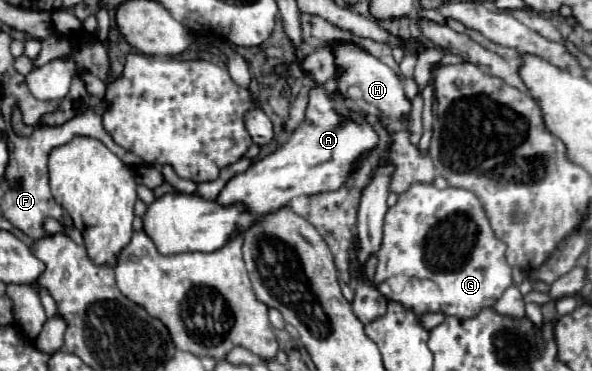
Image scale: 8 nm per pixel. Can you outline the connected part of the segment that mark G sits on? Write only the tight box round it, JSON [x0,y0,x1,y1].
[374,184,512,318]

